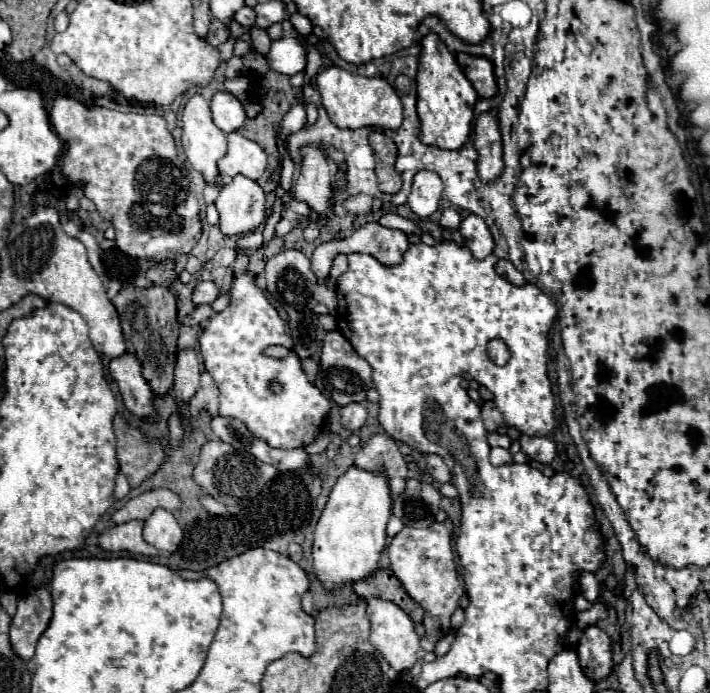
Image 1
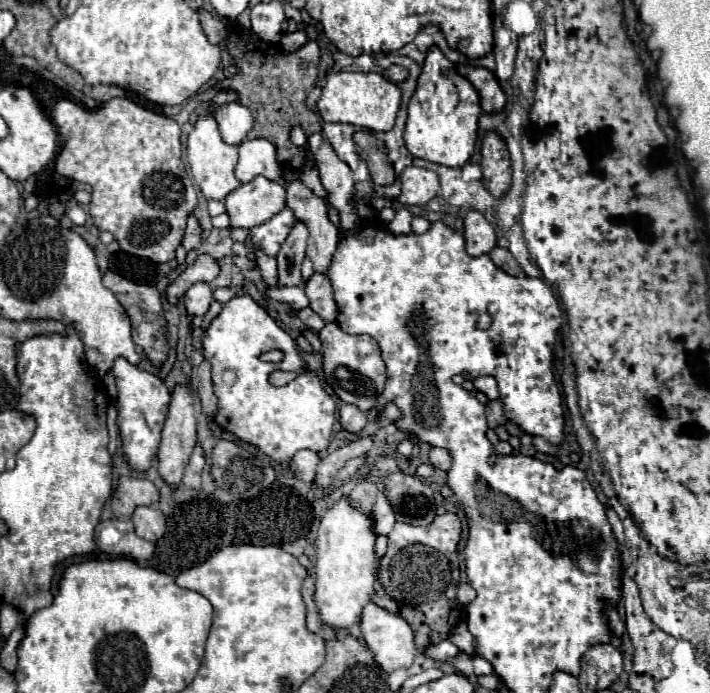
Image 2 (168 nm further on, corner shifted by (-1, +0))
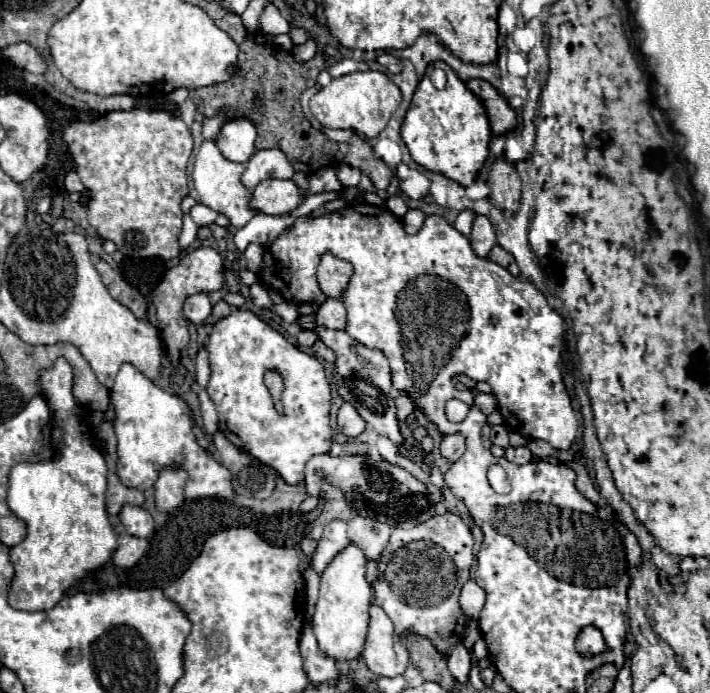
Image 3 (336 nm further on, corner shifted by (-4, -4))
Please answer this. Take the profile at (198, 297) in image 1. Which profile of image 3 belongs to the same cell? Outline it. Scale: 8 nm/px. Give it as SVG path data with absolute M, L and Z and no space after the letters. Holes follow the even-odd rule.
M205 292L193 294L185 300L185 308L183 314L187 320L191 320L193 324L201 324L209 314L211 314L211 302L209 296Z

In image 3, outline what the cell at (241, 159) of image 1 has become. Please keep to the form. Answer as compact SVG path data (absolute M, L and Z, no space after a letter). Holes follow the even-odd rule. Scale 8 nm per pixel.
M257 150L243 172L245 188L253 190L259 182L267 178L291 178L295 170L291 168L287 156L281 150Z

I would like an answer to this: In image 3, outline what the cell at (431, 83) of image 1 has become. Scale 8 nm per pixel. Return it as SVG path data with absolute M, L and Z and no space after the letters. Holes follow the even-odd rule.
M435 62L431 68L441 68L447 74L447 86L437 90L429 74L419 82L407 116L401 124L401 138L407 144L413 160L425 170L451 176L451 180L469 186L489 154L489 120L483 102L465 86L465 82L445 62Z

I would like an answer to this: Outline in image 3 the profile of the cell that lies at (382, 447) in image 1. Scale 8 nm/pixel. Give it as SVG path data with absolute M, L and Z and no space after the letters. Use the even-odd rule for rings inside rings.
M355 516L347 524L347 536L363 548L367 560L377 560L387 546L393 528L387 522L365 516Z

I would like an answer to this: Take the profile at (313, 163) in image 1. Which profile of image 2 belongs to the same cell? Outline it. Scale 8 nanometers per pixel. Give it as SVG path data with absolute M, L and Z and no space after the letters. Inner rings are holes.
M292 182L288 184L286 206L292 208L298 220L302 220L310 230L306 256L312 260L314 272L326 274L340 236L338 228L328 220L328 202L318 198L304 184Z

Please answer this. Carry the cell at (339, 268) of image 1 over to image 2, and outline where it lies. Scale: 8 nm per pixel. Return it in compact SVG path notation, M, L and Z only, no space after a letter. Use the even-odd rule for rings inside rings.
M312 134L308 142L310 142L310 148L312 148L314 160L318 164L318 170L320 170L322 186L330 194L328 200L340 212L340 220L342 220L340 238L344 238L350 232L354 232L360 224L360 220L354 212L354 206L352 206L352 198L354 198L354 192L356 192L352 172L350 172L348 164L344 164L334 154L330 142L322 134Z

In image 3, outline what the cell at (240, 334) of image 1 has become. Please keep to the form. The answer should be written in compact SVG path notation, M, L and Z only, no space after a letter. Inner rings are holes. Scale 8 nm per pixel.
M235 308L229 316L221 318L213 332L209 334L207 352L211 360L211 378L207 384L207 394L213 400L217 412L219 412L219 430L235 444L237 448L243 448L251 456L255 456L259 462L275 468L287 484L299 484L303 480L303 468L305 462L315 454L327 454L331 448L331 388L325 378L323 364L301 352L297 346L287 342L277 330L267 326L263 320L259 320L253 312ZM265 370L277 370L283 376L283 412L279 414L273 406L273 398L269 394L269 388L263 382Z

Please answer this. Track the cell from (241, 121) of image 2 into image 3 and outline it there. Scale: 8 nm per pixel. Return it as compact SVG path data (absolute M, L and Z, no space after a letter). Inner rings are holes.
M235 118L221 126L221 132L217 134L215 142L219 144L219 150L227 160L245 164L255 152L253 146L255 138L257 138L255 124L247 118Z

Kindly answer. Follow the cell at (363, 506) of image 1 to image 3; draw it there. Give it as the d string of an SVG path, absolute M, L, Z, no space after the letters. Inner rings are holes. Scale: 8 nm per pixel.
M349 542L321 574L319 600L313 614L313 632L317 636L319 648L323 648L323 652L327 652L327 656L331 658L351 660L359 656L363 650L369 622L367 610L373 602L373 586L367 582L365 572L367 572L367 558L363 550L355 542Z

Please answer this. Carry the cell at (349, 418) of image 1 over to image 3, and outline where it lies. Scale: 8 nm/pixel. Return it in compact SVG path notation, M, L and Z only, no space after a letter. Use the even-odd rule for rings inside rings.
M343 402L343 406L339 408L337 424L339 424L339 430L349 438L355 438L365 430L365 420L359 416L359 412L349 402Z

